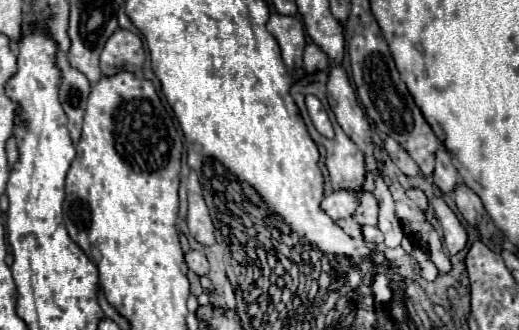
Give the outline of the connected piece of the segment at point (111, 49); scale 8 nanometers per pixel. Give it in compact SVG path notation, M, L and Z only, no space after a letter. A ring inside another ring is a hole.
M117 28L101 52L101 72L115 74L123 66L141 66L143 60L145 50L141 38L131 30Z

